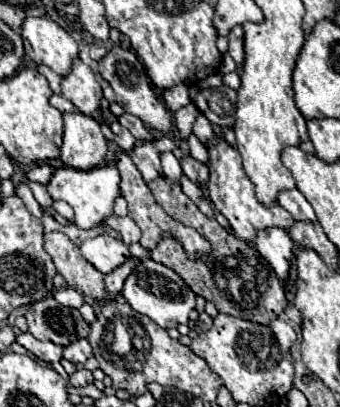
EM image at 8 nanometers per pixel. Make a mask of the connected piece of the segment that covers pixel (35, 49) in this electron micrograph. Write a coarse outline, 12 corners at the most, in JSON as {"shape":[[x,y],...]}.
{"shape":[[26,17],[26,55],[58,75],[78,57],[76,41],[50,17]]}

